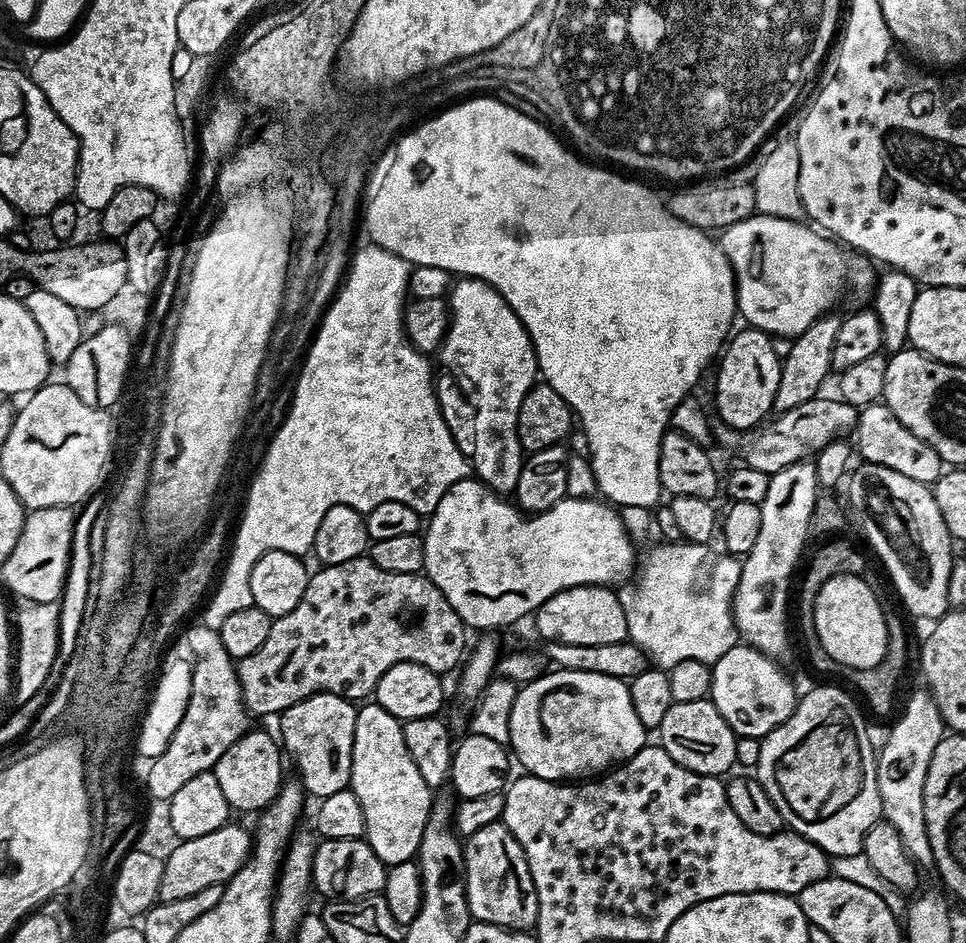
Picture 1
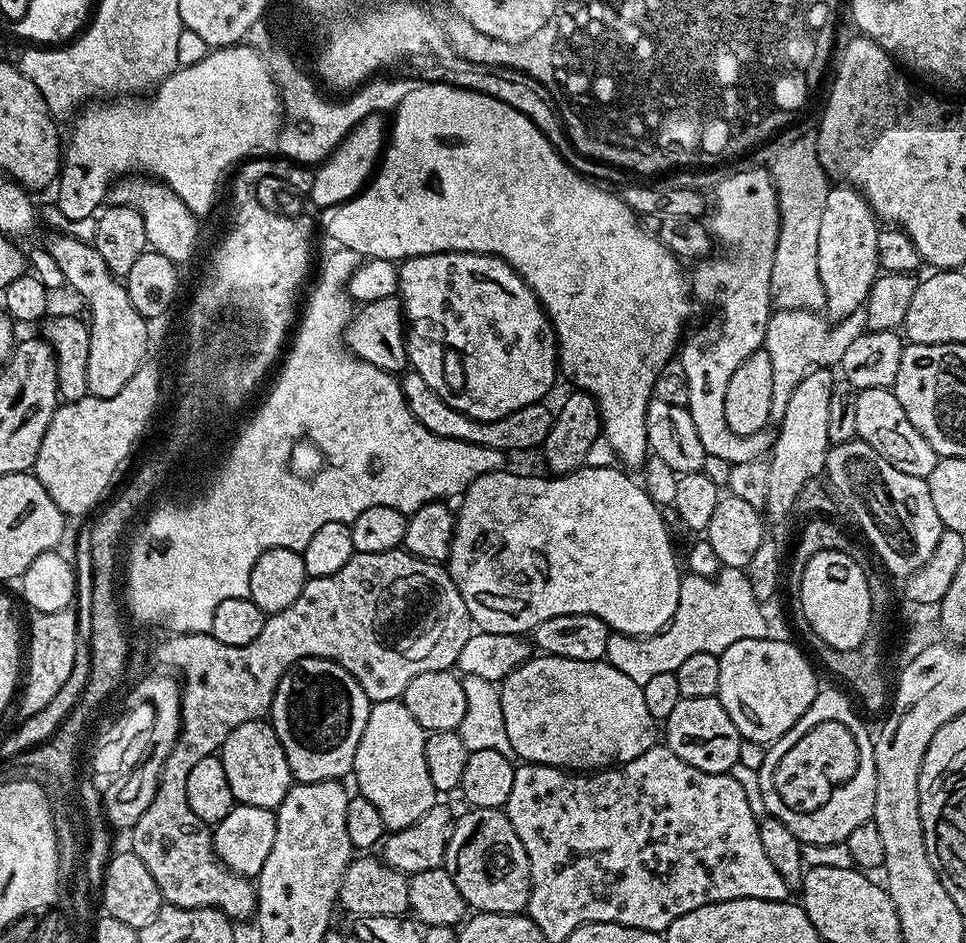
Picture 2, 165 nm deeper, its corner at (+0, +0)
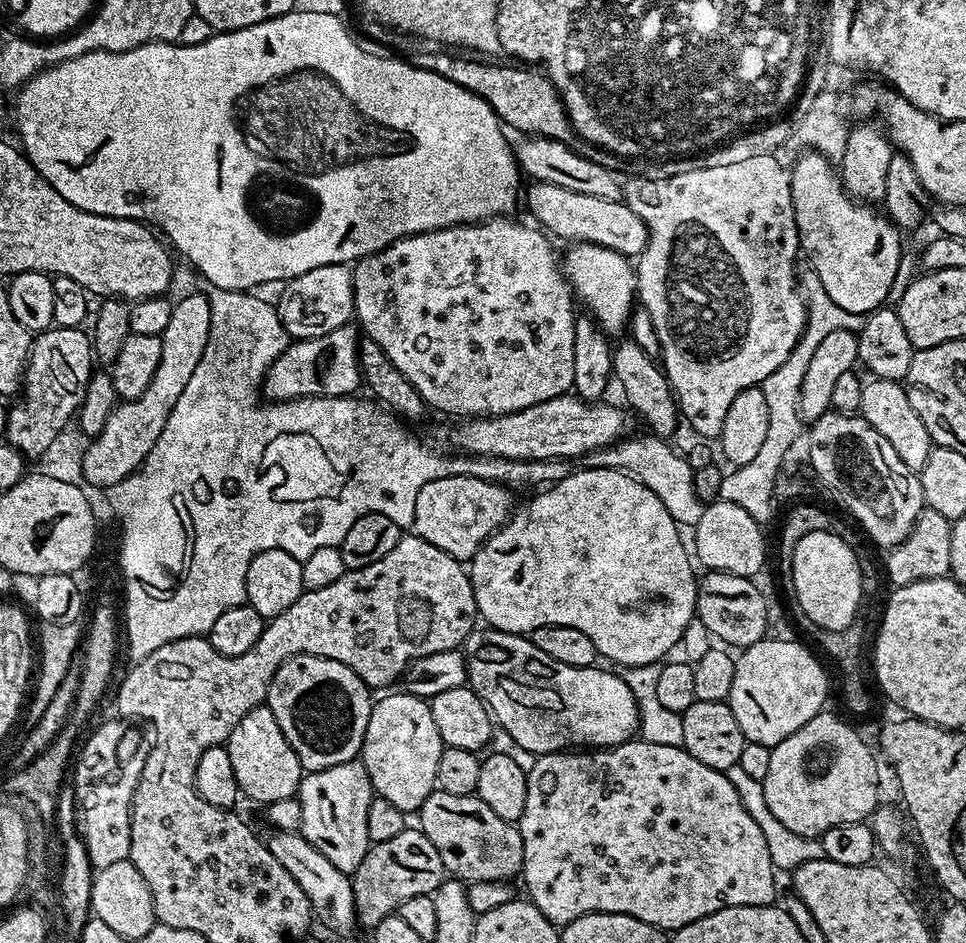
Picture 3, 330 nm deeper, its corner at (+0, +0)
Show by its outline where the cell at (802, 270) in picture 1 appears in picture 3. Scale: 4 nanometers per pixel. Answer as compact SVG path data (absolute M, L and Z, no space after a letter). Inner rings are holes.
M536 182L531 186L528 208L536 215L535 223L553 237L561 236L567 242L597 244L629 258L639 257L648 245L648 227L628 204L620 200L590 198L590 194L574 194L574 190L562 190L562 186L553 184Z

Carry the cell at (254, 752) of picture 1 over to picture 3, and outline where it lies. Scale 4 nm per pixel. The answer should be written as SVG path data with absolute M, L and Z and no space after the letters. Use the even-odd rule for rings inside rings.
M266 706L250 710L250 714L232 728L226 747L230 763L234 765L234 778L238 778L238 786L245 797L267 806L299 793L302 769L298 754L294 754L290 742L286 742L286 734L282 734L282 726L278 726L278 718L274 718Z

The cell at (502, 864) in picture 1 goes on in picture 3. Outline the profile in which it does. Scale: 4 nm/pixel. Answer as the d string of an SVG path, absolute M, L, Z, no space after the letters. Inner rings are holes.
M436 789L416 816L418 826L434 842L449 877L465 882L515 881L524 870L524 851L519 827L504 820L476 796L452 795Z

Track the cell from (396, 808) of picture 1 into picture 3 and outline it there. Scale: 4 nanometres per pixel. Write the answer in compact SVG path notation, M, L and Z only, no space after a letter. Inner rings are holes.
M405 690L389 691L375 701L366 726L362 759L375 795L386 798L405 814L416 814L426 798L437 789L438 758L445 744L434 726L434 714L427 699L412 696Z

